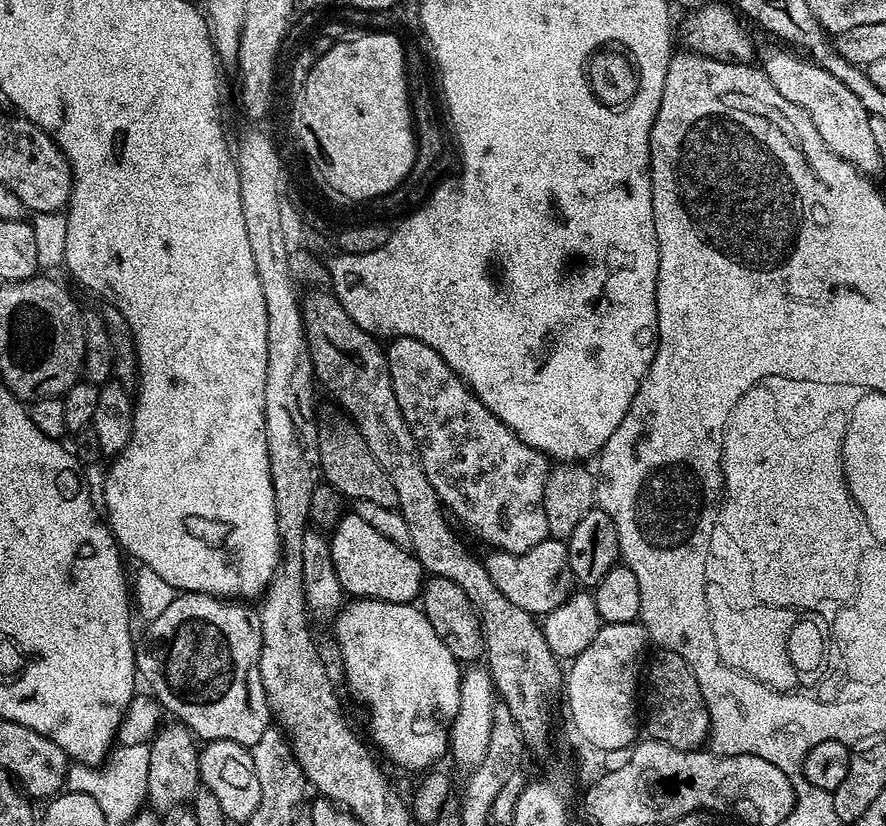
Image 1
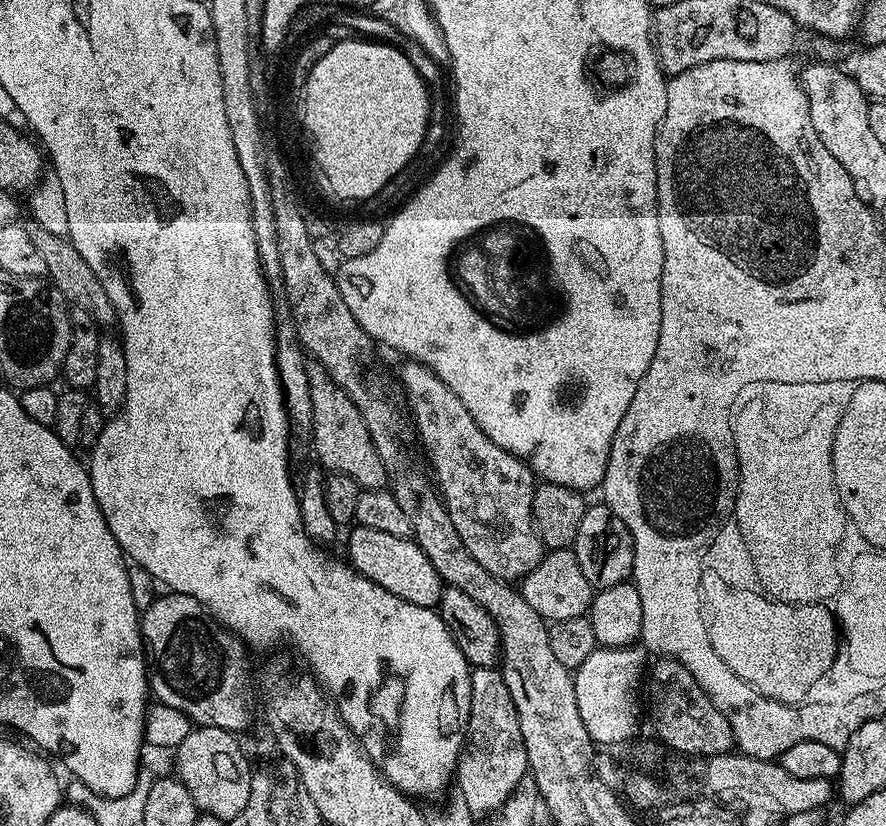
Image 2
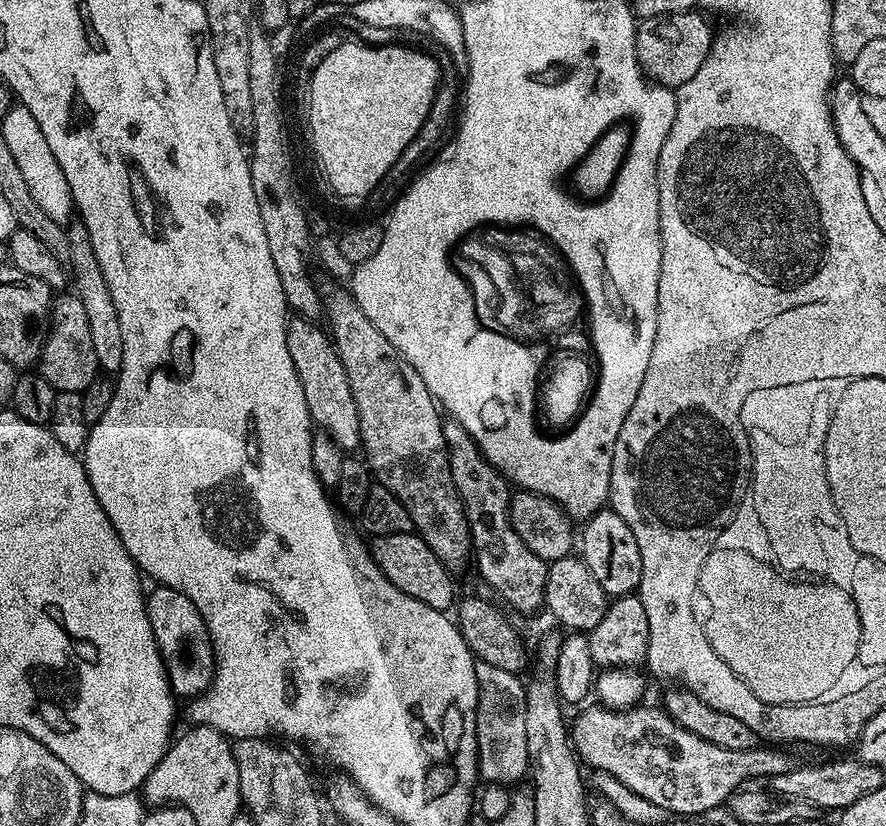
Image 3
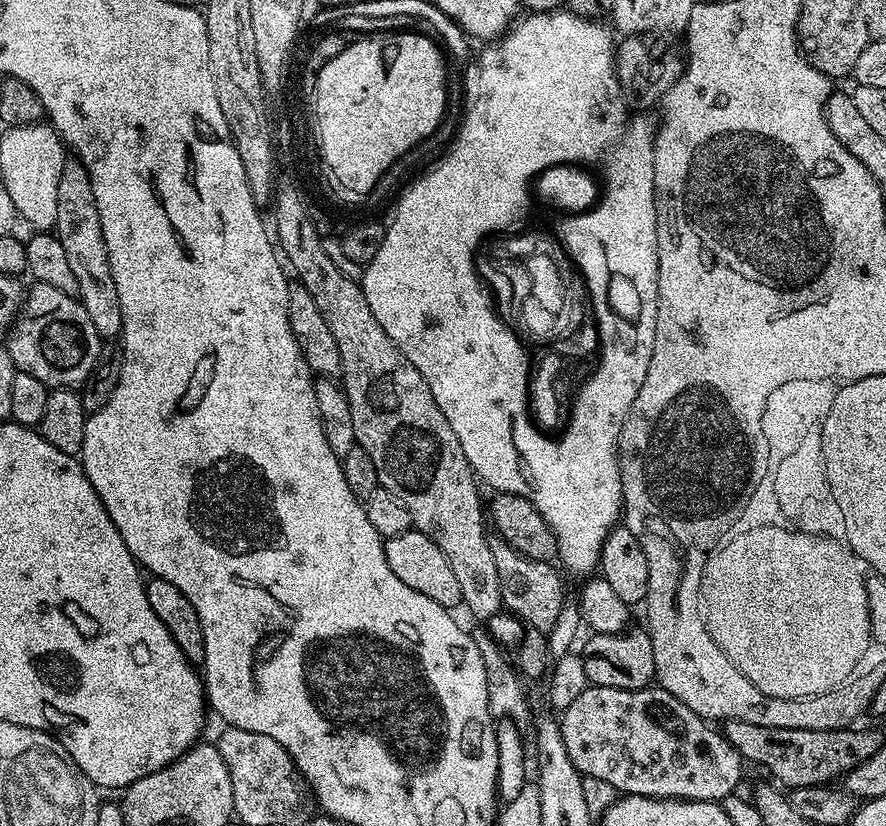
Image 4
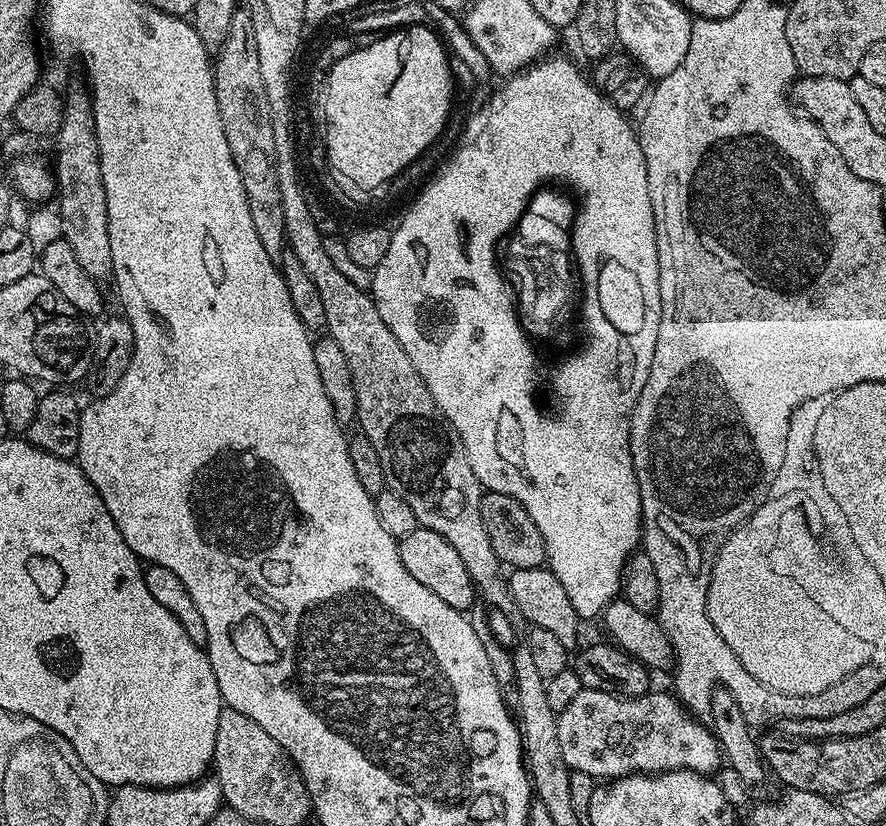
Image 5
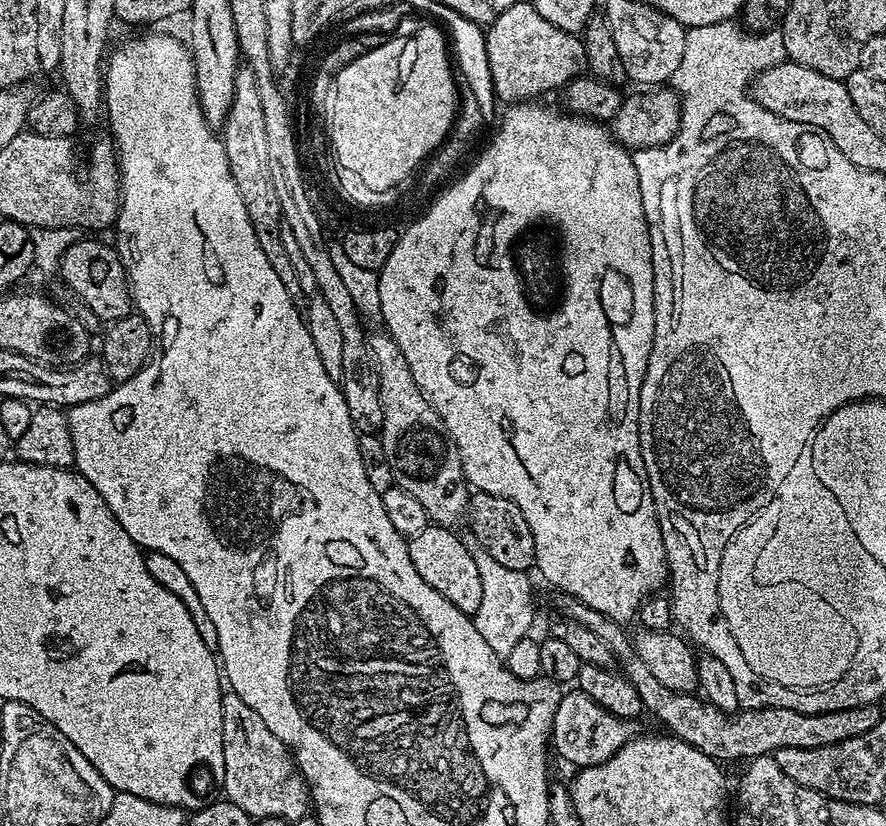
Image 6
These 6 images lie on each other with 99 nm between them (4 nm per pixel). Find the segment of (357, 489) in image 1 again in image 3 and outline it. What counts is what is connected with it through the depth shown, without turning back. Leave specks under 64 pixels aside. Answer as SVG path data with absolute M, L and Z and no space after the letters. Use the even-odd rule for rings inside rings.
M292 318L286 330L286 350L290 350L290 362L298 370L302 382L302 394L306 394L306 406L312 415L312 423L319 431L326 433L341 450L361 447L358 409L350 380L339 357L335 343L327 331L319 328L319 323L303 318Z

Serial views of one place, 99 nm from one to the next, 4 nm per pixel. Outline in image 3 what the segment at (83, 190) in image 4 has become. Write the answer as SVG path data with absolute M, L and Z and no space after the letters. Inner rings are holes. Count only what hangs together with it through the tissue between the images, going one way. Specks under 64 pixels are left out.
M73 223L67 229L67 233L66 264L70 269L71 281L73 278L76 282L74 295L82 302L82 307L86 310L86 319L90 322L90 338L94 345L96 367L104 374L119 373L122 366L122 322L118 322L118 310L114 310L114 298L106 286L106 278L102 278L102 266L98 266L98 258L94 258L94 250L90 246L88 231L83 223Z

